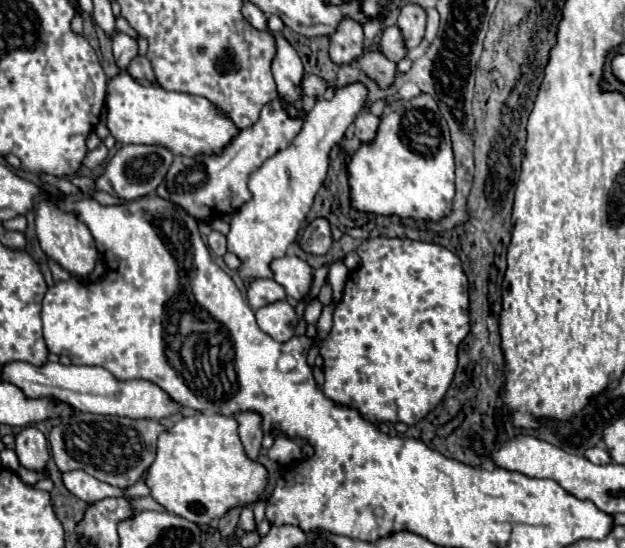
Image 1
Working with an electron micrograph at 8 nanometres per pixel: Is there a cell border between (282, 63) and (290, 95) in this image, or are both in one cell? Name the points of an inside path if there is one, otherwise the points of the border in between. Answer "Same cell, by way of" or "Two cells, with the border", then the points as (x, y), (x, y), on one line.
Same cell, by way of (284, 70), (282, 82)

